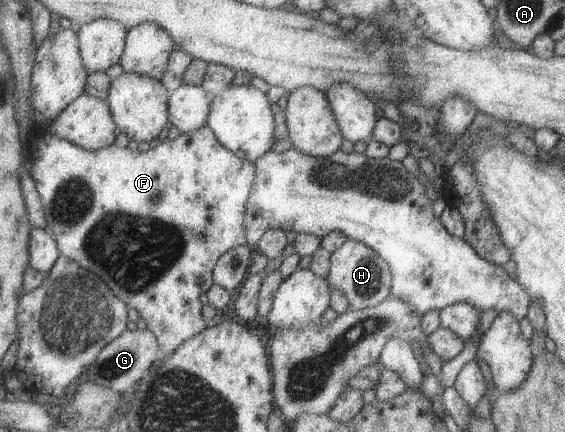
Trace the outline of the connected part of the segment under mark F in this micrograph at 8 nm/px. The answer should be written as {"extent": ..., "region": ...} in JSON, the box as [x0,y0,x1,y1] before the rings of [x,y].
{"extent":[31,126,257,366],"region":[[[209,126],[193,132],[181,133],[181,136],[175,140],[163,138],[158,147],[147,149],[144,152],[140,152],[138,149],[131,150],[128,147],[119,147],[115,144],[103,150],[90,151],[47,130],[39,134],[35,138],[35,142],[37,142],[39,148],[37,148],[37,156],[35,156],[35,162],[33,162],[31,176],[42,201],[43,212],[48,222],[47,227],[56,238],[59,250],[63,255],[75,260],[87,270],[98,274],[129,308],[134,308],[139,312],[139,315],[145,320],[147,328],[158,336],[161,350],[154,366],[159,366],[183,343],[208,328],[207,323],[203,320],[203,314],[201,314],[201,310],[203,310],[201,294],[208,293],[215,286],[213,271],[222,255],[234,248],[249,244],[245,216],[257,177],[254,162],[239,158],[235,152],[222,144],[222,141],[218,139],[218,136]]]}

